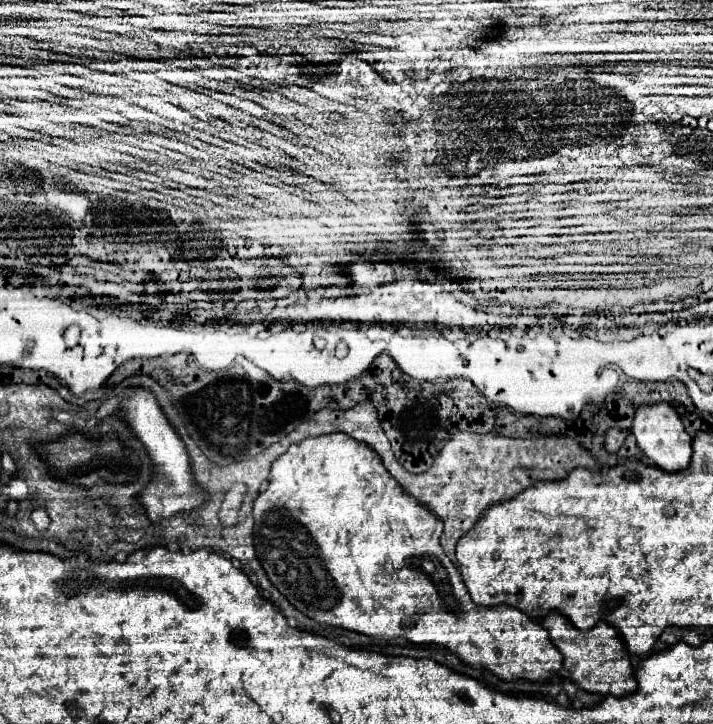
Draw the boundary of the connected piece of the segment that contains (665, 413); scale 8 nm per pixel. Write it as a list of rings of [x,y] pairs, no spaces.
[[[656,403],[656,405],[640,405],[634,415],[632,433],[636,437],[638,447],[644,451],[644,455],[660,469],[664,471],[680,471],[688,467],[692,457],[692,437],[684,431],[684,425],[678,417],[678,413],[668,403]]]

